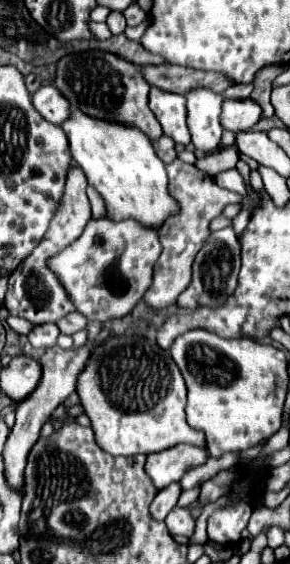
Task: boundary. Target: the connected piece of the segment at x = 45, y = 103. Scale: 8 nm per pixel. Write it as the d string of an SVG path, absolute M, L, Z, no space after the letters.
M53 85L41 87L31 99L33 99L33 105L39 111L39 115L53 125L61 127L73 113L69 101L65 101L65 97L61 97L61 91Z

